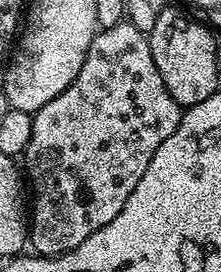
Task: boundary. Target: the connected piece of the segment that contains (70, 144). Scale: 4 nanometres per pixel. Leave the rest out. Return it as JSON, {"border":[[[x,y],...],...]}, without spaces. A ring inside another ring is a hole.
{"border":[[[128,22],[95,32],[92,46],[88,46],[88,54],[84,54],[84,66],[80,66],[80,74],[76,74],[76,78],[72,78],[70,85],[60,94],[56,94],[56,98],[52,98],[48,106],[40,106],[40,110],[33,113],[32,138],[24,153],[24,161],[26,160],[24,172],[28,177],[29,191],[32,193],[32,207],[28,212],[29,247],[39,256],[59,256],[68,250],[76,250],[76,246],[80,246],[80,242],[84,242],[88,234],[108,226],[108,222],[112,222],[112,218],[116,218],[116,214],[124,210],[124,202],[128,202],[128,194],[136,190],[136,182],[140,182],[144,170],[148,170],[148,162],[152,162],[152,154],[156,154],[156,150],[160,150],[161,144],[169,138],[172,130],[180,126],[183,111],[182,105],[176,102],[176,98],[168,94],[168,86],[164,86],[164,78],[160,78],[160,70],[156,70],[156,62],[152,62],[150,38],[147,33],[136,30],[136,26]]]}

